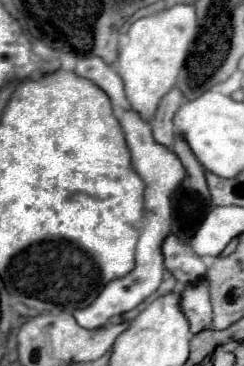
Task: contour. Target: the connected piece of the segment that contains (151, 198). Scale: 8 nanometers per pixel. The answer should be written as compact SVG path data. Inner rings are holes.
M82 57L74 71L76 71L76 75L94 81L110 97L112 107L114 107L114 115L120 121L120 125L126 133L128 147L132 151L132 165L138 171L138 175L142 177L142 181L146 183L146 203L144 203L144 223L146 225L144 225L144 231L142 231L138 245L136 245L134 271L130 271L130 275L124 275L120 279L110 281L100 291L98 299L94 299L94 303L90 303L90 307L84 307L82 311L74 311L74 317L82 327L94 329L94 327L106 325L110 317L138 307L146 297L150 297L158 289L158 285L162 281L162 273L164 273L164 259L160 253L160 245L162 245L164 237L170 233L170 195L184 179L184 167L182 167L180 159L170 149L154 143L150 125L146 121L142 121L130 109L130 103L124 95L124 83L122 83L120 75L108 63L104 63L100 57Z

